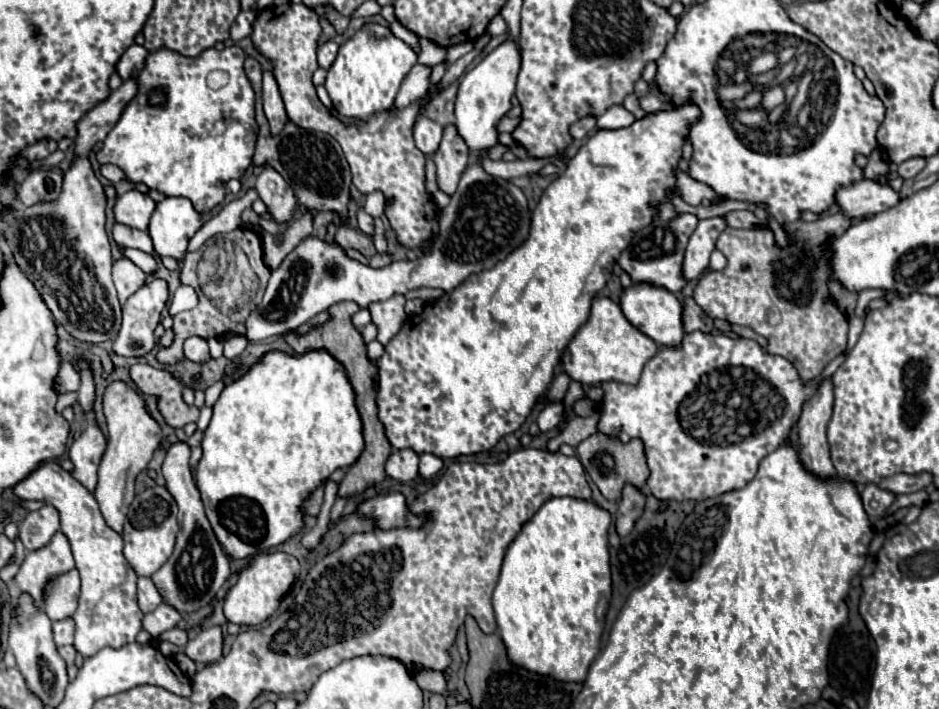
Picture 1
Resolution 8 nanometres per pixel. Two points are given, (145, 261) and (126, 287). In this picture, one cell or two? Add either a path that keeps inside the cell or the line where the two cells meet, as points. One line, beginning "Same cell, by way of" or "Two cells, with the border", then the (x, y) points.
Two cells, with the border (123, 255), (126, 258), (130, 258), (147, 275)

